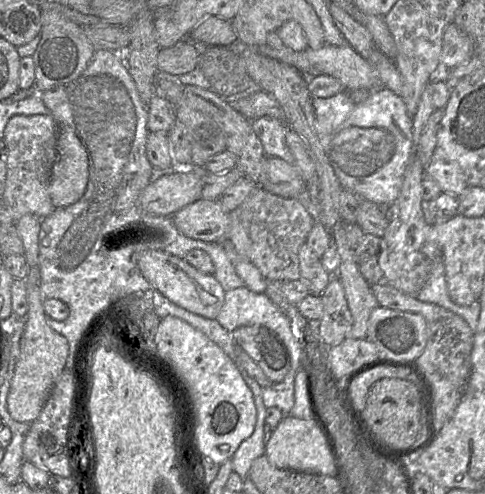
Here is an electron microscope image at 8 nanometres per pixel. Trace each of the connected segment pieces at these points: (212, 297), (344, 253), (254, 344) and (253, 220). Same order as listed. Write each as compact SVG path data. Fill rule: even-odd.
M145 250L138 254L137 265L154 290L176 305L208 319L216 319L224 303L225 291L211 274L205 274L184 259L162 250Z
M338 223L329 231L340 260L337 277L342 283L353 317L347 338L365 339L370 313L379 304L370 284L361 274L354 260L343 225Z
M260 325L241 326L232 332L235 343L242 348L273 382L283 381L290 370L290 355L280 337Z
M256 186L241 205L229 212L225 239L239 255L256 266L267 281L299 280L299 249L314 222L297 199L278 196Z

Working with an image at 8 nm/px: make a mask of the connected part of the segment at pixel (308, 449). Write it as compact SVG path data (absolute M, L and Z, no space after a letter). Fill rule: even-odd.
M284 415L265 446L265 455L271 465L280 469L339 476L339 465L329 437L312 418L304 420Z

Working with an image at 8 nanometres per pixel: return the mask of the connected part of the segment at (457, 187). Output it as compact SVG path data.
M438 146L425 167L425 174L439 184L442 192L456 196L469 186L459 165L451 161L444 150Z

